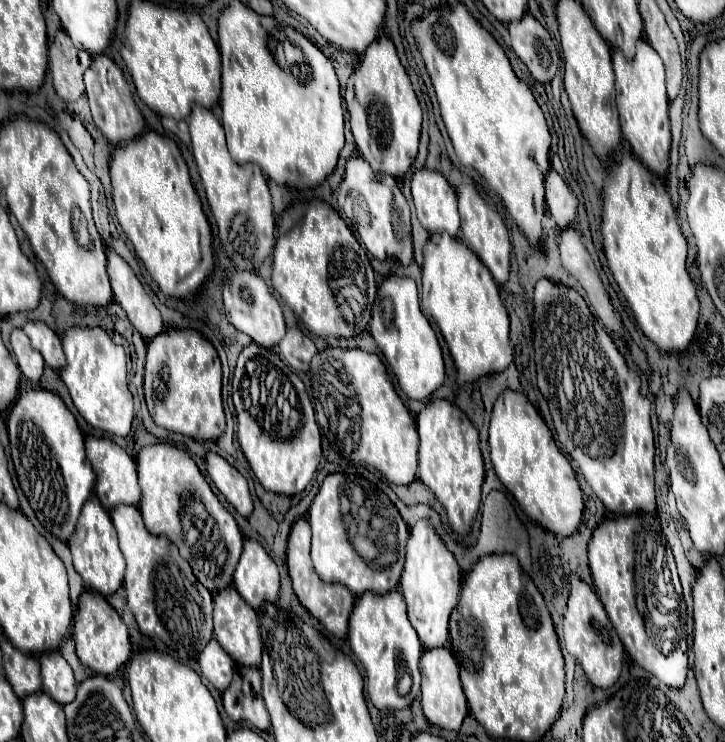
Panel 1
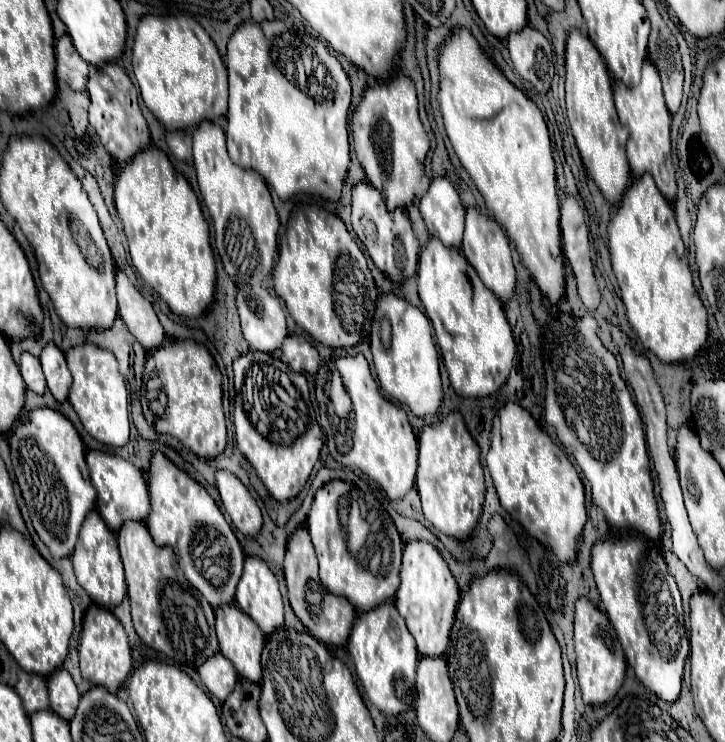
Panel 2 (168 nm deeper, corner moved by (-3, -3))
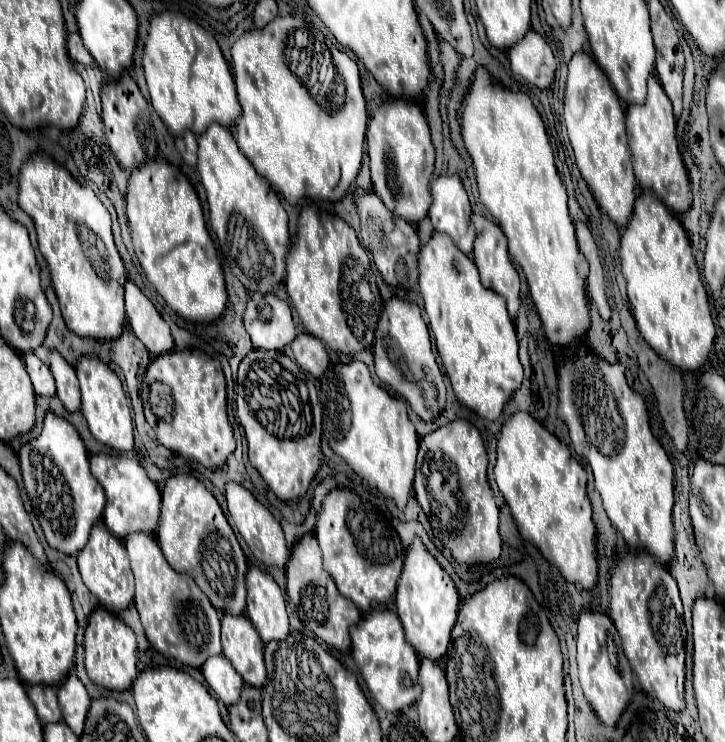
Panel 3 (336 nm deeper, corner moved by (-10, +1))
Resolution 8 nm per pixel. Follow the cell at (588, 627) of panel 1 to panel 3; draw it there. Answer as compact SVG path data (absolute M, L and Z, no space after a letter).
M594 610L580 612L580 618L578 618L578 672L580 672L580 684L582 684L582 692L584 692L586 700L590 702L596 716L606 726L616 724L622 710L630 702L630 690L628 688L634 688L632 686L632 670L630 670L630 664L628 664L626 656L622 654L622 660L618 662L618 666L608 656L608 636L614 634L614 632L616 632L616 628L614 628L614 622L610 620L608 614L594 612Z

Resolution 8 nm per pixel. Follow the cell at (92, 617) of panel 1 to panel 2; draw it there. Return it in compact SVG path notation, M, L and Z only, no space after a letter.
M91 606L83 620L83 632L79 642L79 668L85 680L115 692L131 672L131 648L127 644L121 622L105 608Z

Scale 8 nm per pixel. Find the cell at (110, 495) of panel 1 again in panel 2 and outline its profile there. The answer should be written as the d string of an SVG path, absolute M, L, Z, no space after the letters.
M99 450L87 452L87 468L89 468L91 484L97 490L97 510L103 522L107 524L107 528L111 528L117 534L119 526L127 520L137 520L137 522L147 520L147 514L151 512L151 504L149 504L145 474L139 468L135 468L131 462L119 456Z

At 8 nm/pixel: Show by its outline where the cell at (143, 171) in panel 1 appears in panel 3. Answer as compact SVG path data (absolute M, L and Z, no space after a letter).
M148 160L130 172L126 214L140 266L168 306L186 320L220 318L226 308L226 286L194 186L188 182L180 190L180 184L174 182L174 168L166 160Z

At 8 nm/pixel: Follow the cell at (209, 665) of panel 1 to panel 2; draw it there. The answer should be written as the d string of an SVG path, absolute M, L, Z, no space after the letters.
M219 652L213 658L209 658L205 664L199 666L199 676L201 676L203 686L221 702L231 694L237 682L235 668Z

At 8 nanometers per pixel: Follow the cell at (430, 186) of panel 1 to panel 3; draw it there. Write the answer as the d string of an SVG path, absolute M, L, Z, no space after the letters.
M440 176L432 182L430 220L436 232L448 234L454 244L464 252L472 252L474 230L470 228L470 200L458 176Z

